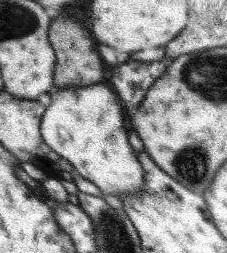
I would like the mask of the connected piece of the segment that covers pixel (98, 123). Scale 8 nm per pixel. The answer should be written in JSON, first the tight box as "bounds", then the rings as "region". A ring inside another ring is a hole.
{"bounds":[41,84,145,198],"region":[[[104,84],[64,87],[51,94],[51,102],[42,117],[41,132],[43,142],[55,153],[66,158],[74,166],[77,175],[95,183],[103,195],[115,195],[119,198],[120,195],[140,193],[142,190],[145,183],[145,170],[127,141],[127,131],[123,123],[123,107],[119,105],[117,95]]]}

